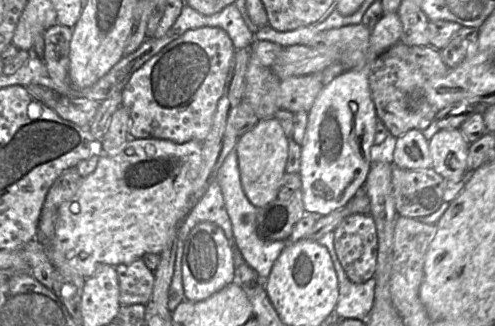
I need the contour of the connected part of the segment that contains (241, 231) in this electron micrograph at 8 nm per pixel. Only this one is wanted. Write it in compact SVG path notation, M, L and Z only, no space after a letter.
M235 148L227 155L217 174L217 181L225 202L225 207L232 223L232 232L238 249L247 264L265 283L273 265L288 245L288 240L266 242L259 238L256 230L257 208L248 200L241 183L238 156Z

